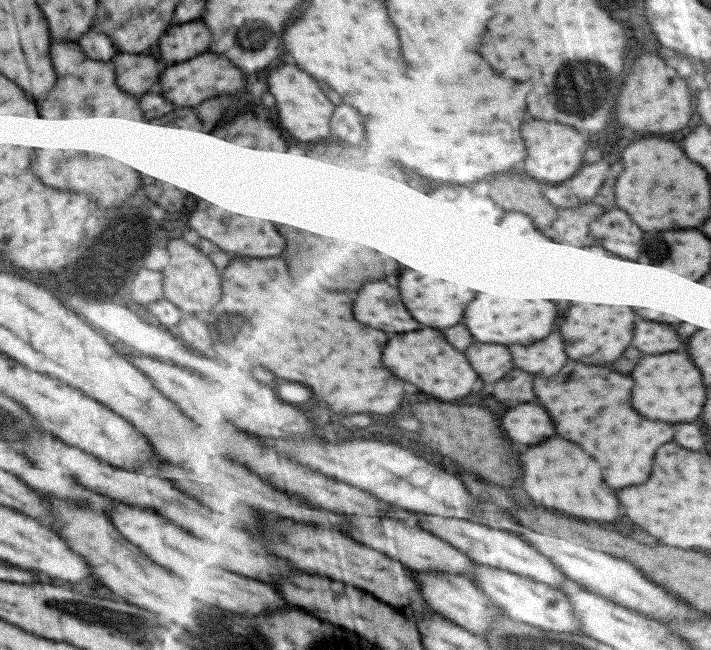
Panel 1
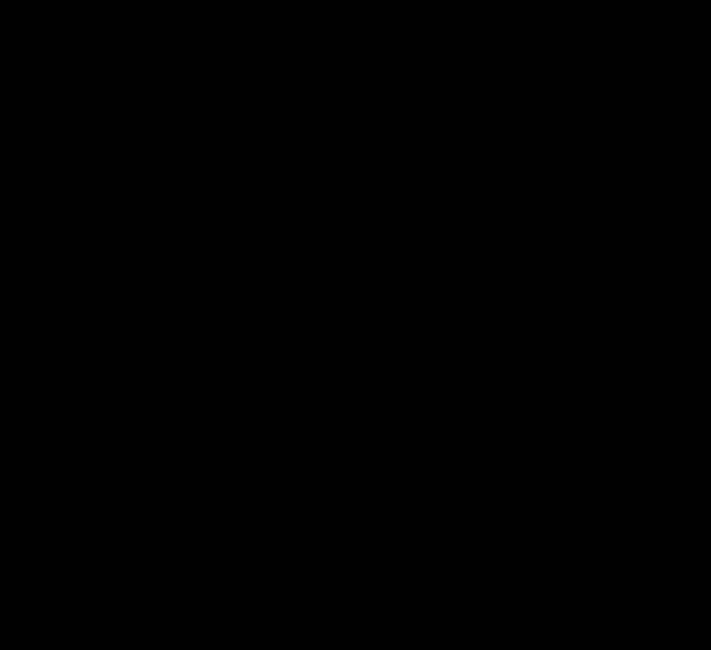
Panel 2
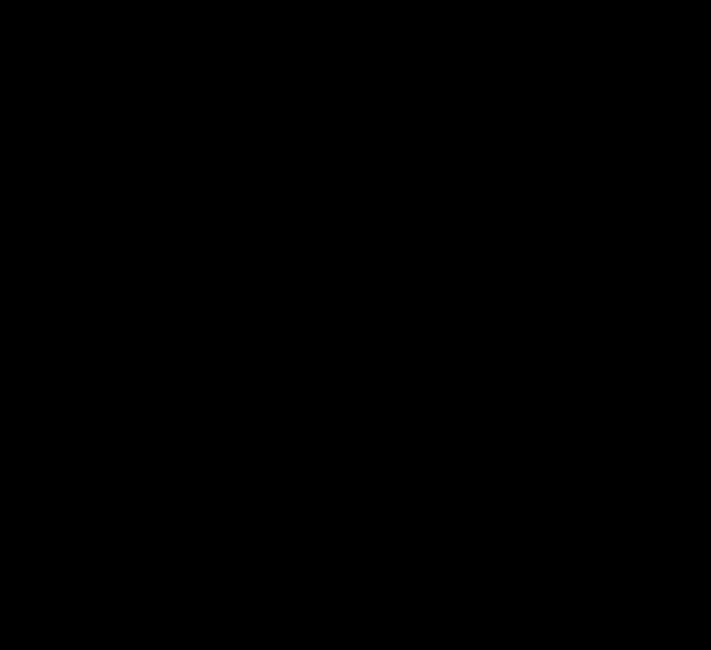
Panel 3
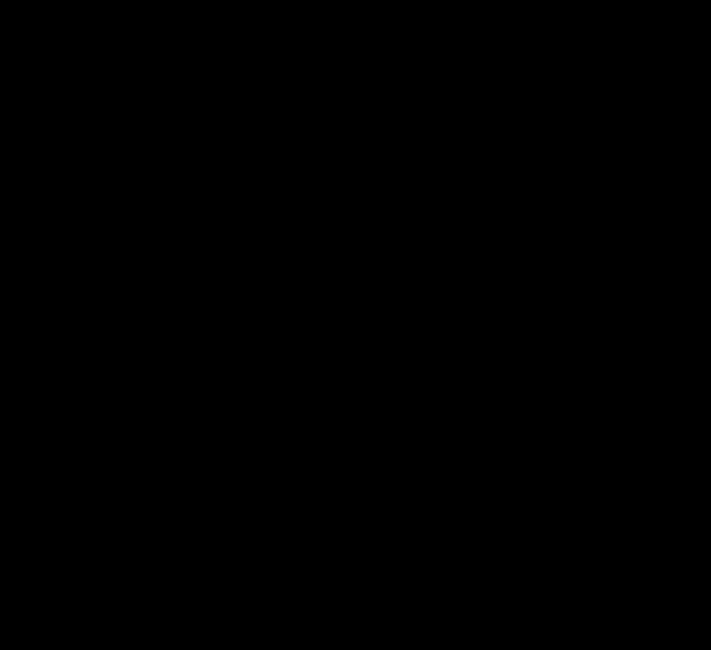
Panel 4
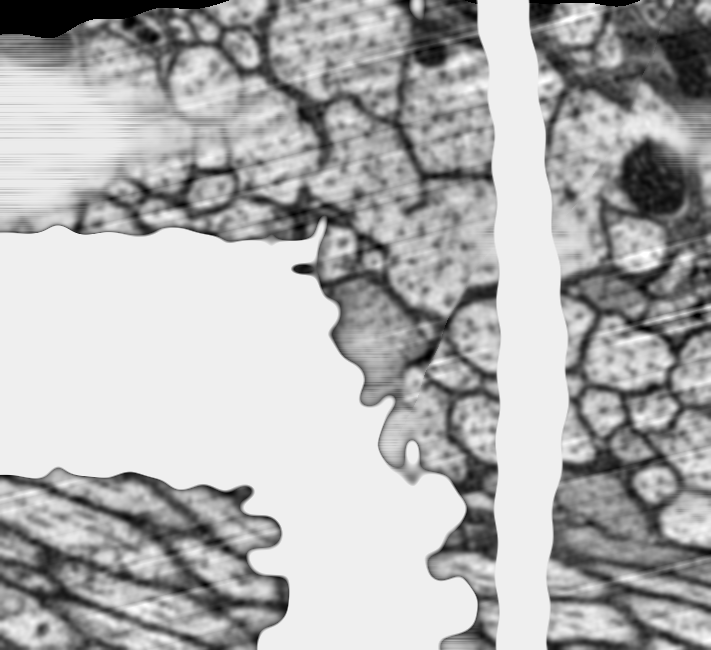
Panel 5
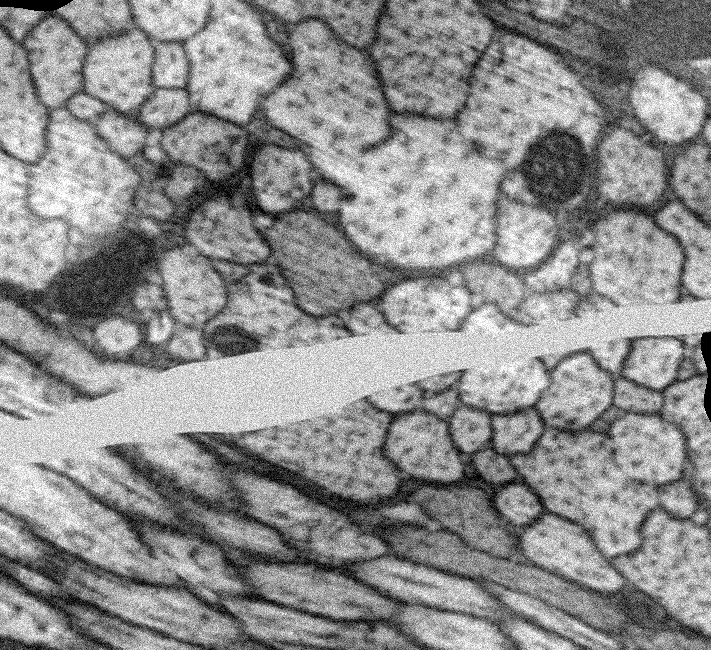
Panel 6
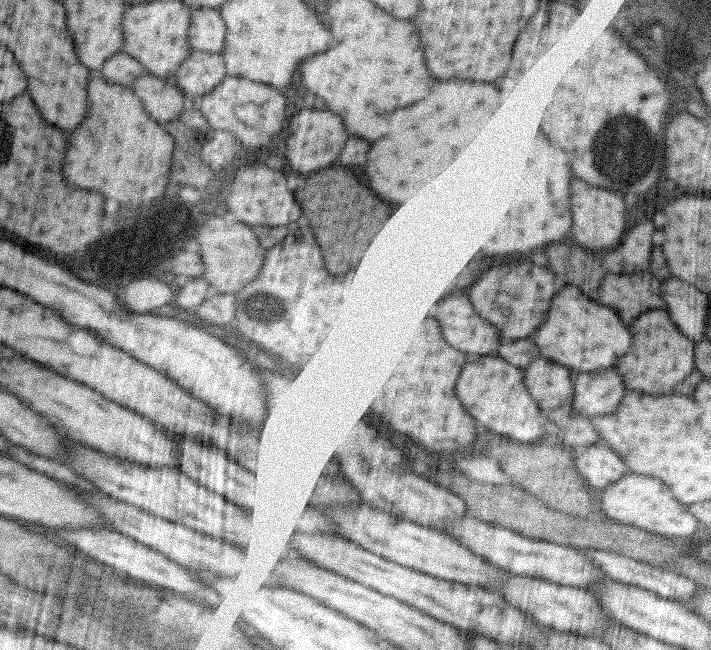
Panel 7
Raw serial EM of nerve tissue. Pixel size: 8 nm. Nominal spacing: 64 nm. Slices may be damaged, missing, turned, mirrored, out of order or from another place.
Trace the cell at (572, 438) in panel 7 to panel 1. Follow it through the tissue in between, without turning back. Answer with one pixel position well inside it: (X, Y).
(517, 386)

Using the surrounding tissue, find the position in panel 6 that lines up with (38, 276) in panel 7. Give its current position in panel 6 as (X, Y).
(9, 319)

